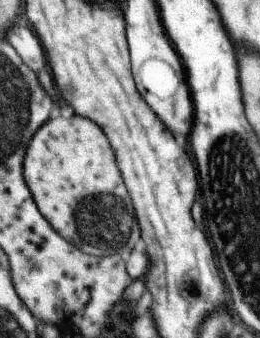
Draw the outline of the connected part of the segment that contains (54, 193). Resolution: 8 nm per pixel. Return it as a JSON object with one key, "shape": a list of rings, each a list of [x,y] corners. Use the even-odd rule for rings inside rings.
{"shape":[[[84,117],[50,118],[46,125],[38,128],[38,137],[30,142],[30,149],[25,149],[24,178],[25,184],[30,185],[30,193],[36,202],[37,209],[45,216],[52,228],[61,234],[67,242],[71,242],[91,256],[122,255],[126,260],[132,247],[138,243],[138,223],[134,217],[134,209],[130,197],[124,189],[120,173],[114,163],[112,149],[102,135],[100,127]]]}

